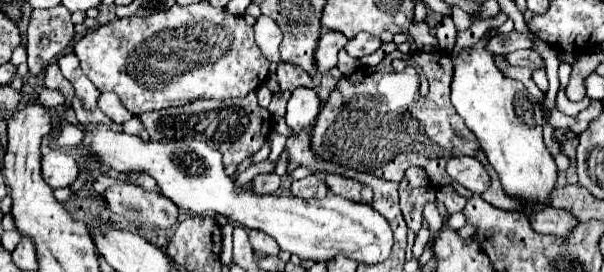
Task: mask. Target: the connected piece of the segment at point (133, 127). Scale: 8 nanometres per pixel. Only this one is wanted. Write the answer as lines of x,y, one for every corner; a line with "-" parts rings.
132,117
128,123
122,125
122,129
124,129
124,133
134,133
134,135
140,135
140,139
148,141
148,133
146,133
146,129
140,125
140,119
138,119
138,117

